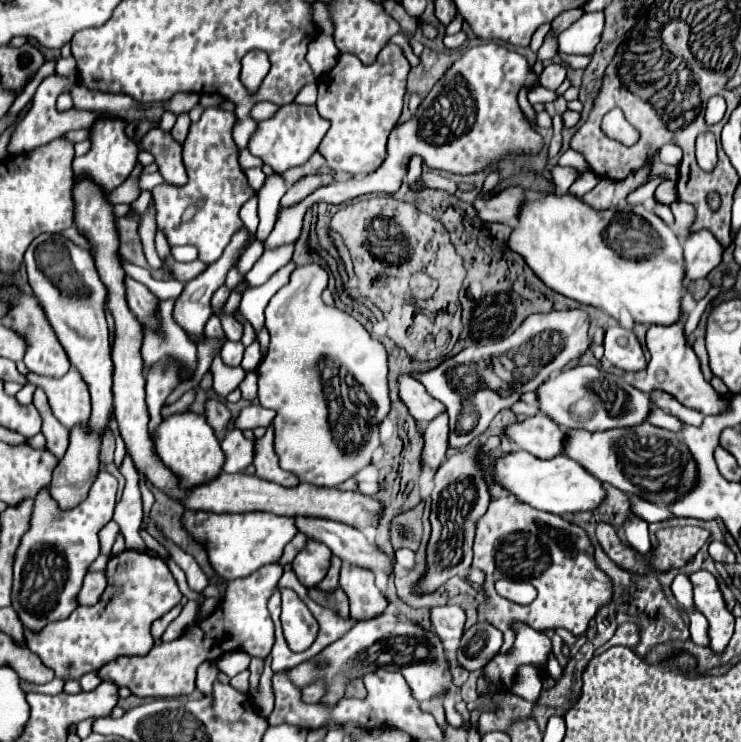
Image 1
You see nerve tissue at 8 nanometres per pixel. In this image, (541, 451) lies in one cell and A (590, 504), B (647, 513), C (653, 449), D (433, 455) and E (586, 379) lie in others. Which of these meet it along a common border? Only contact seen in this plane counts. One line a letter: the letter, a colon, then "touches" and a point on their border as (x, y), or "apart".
A: touches (537, 456)
B: apart
C: touches (563, 442)
D: apart
E: touches (553, 420)

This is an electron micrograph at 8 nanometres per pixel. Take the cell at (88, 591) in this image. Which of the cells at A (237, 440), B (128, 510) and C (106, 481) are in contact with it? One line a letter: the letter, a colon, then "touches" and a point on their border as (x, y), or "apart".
A: apart
B: apart
C: touches (81, 589)

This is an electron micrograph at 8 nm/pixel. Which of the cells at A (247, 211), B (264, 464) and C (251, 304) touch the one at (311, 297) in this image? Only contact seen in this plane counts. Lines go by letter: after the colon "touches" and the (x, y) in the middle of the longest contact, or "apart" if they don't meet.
A: apart
B: touches (277, 456)
C: touches (274, 294)

